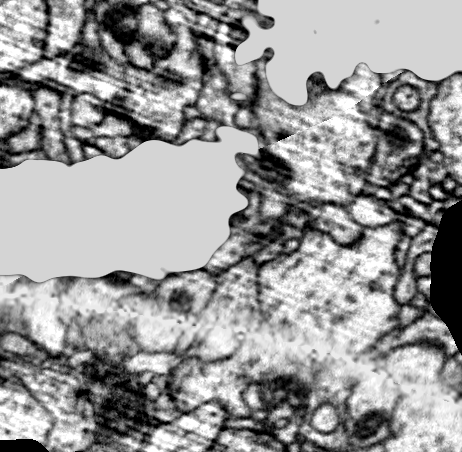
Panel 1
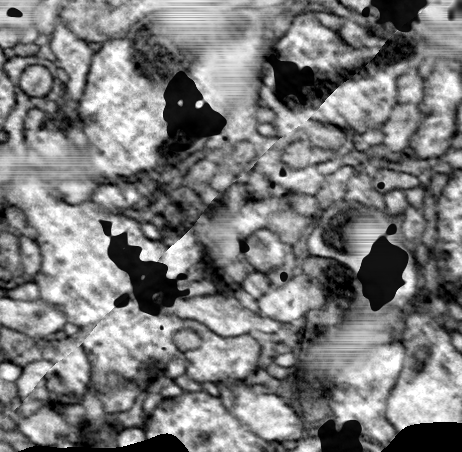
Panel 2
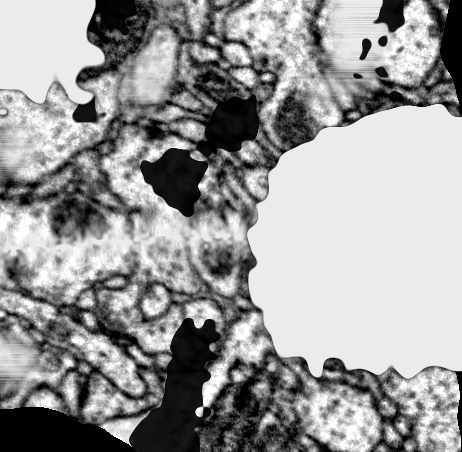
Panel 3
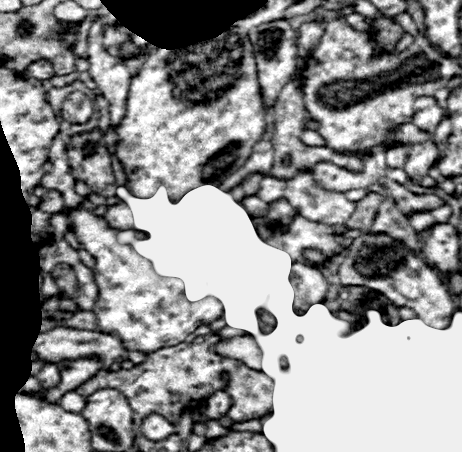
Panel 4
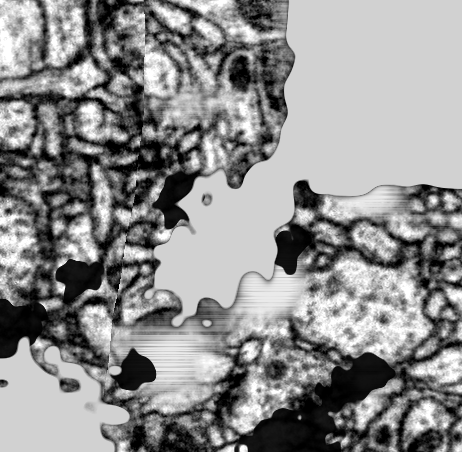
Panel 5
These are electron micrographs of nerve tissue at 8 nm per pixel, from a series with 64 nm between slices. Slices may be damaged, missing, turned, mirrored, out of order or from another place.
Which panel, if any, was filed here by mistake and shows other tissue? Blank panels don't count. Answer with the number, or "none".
none

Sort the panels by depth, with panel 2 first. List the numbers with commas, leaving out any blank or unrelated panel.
2, 4, 1, 5, 3

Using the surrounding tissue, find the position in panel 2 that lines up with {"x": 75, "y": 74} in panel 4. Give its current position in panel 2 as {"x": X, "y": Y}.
{"x": 37, "y": 45}

